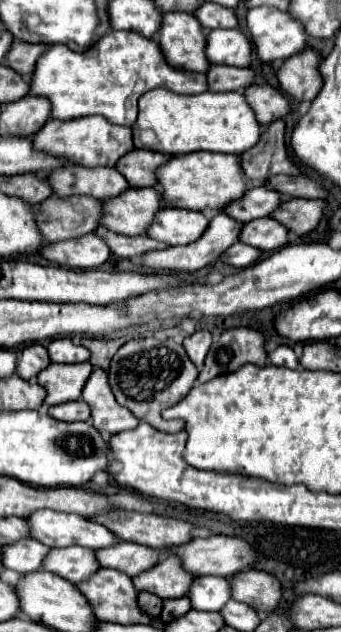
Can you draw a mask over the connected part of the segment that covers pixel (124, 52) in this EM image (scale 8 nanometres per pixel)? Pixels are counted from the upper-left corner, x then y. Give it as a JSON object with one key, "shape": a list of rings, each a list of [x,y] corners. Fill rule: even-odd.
{"shape":[[[107,32],[85,52],[73,52],[63,44],[49,46],[37,60],[29,82],[29,94],[43,96],[51,102],[51,118],[71,120],[99,114],[111,124],[121,126],[133,126],[139,96],[153,88],[167,88],[175,94],[201,94],[207,90],[207,78],[205,74],[171,70],[163,62],[155,40],[135,32]]]}

